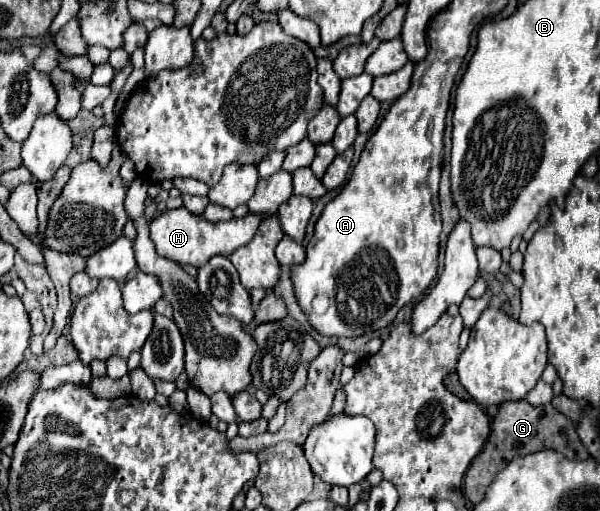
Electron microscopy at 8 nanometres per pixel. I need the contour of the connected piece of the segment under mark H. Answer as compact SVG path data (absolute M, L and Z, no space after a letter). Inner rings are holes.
M181 207L181 209L173 209L173 211L163 211L161 215L157 215L149 225L149 237L151 237L159 257L171 259L179 265L201 267L213 255L231 255L235 249L247 245L251 241L251 237L255 235L259 221L261 221L259 215L247 213L241 219L233 217L231 221L209 223L203 217L195 217L185 207Z

